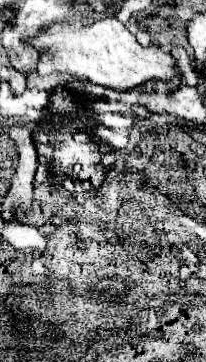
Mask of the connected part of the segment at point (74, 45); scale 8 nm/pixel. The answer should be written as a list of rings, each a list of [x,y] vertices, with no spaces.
[[[105,17],[89,27],[75,27],[71,23],[57,23],[29,41],[33,47],[45,51],[37,73],[49,75],[55,71],[69,73],[77,79],[87,79],[95,85],[109,87],[113,91],[131,91],[139,89],[149,81],[161,81],[167,85],[167,93],[183,87],[179,73],[175,71],[175,59],[161,51],[157,45],[143,47],[135,39],[135,35],[121,25],[115,17]]]

